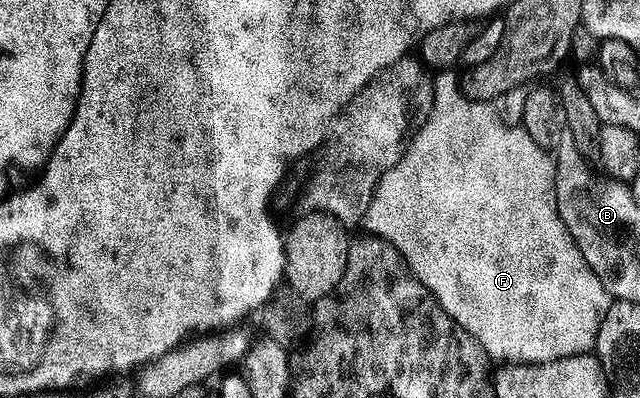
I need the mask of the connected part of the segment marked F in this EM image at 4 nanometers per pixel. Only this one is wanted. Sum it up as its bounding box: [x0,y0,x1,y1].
[362,72,613,363]

